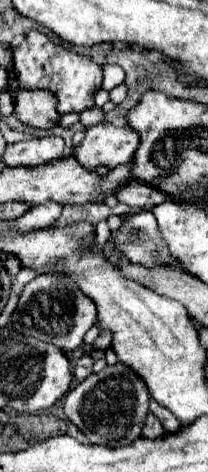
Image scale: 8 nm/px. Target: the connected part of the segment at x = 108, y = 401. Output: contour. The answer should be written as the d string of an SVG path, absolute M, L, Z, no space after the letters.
M106 366L98 374L90 374L84 382L72 388L64 402L64 414L72 424L80 428L82 434L88 436L92 444L106 446L122 446L132 444L142 436L142 424L148 414L150 394L146 384L126 366Z

